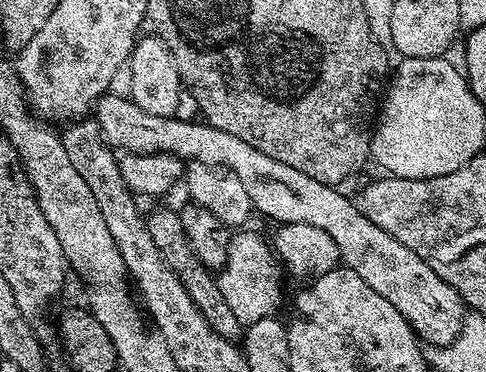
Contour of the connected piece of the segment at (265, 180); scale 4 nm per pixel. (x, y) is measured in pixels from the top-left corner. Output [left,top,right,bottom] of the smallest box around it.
[95,93,467,346]

